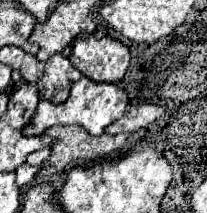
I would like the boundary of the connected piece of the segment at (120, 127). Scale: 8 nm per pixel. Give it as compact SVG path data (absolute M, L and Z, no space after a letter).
M138 104L138 106L128 106L124 116L118 122L112 122L110 126L104 128L106 134L120 134L120 132L136 132L138 128L144 128L152 124L156 118L162 116L162 106L152 106L152 104Z

